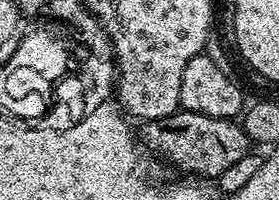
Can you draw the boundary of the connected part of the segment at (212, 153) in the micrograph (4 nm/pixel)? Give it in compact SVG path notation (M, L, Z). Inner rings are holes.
M180 110L165 118L148 120L142 127L141 140L148 153L168 160L173 167L183 171L180 173L191 178L217 178L225 174L225 170L229 170L229 166L234 166L240 158L245 158L253 148L253 141L245 134L242 123L234 119L209 118L205 114Z

